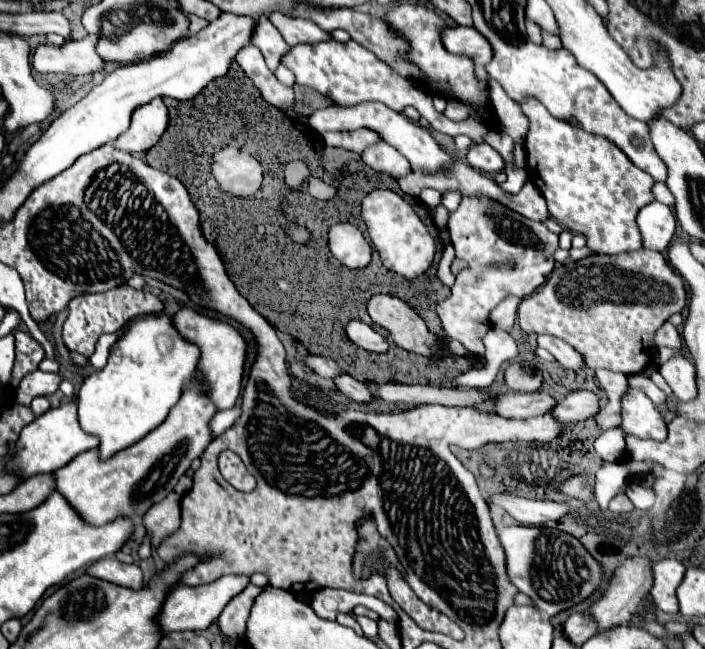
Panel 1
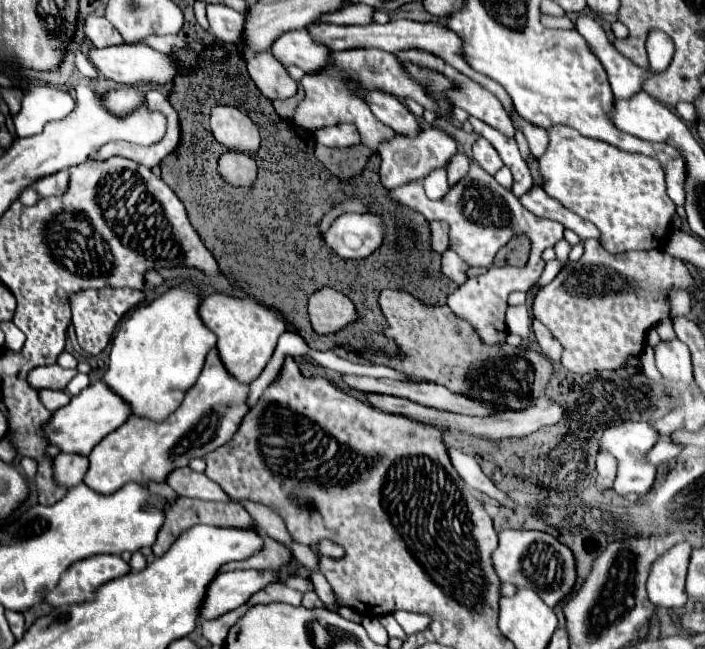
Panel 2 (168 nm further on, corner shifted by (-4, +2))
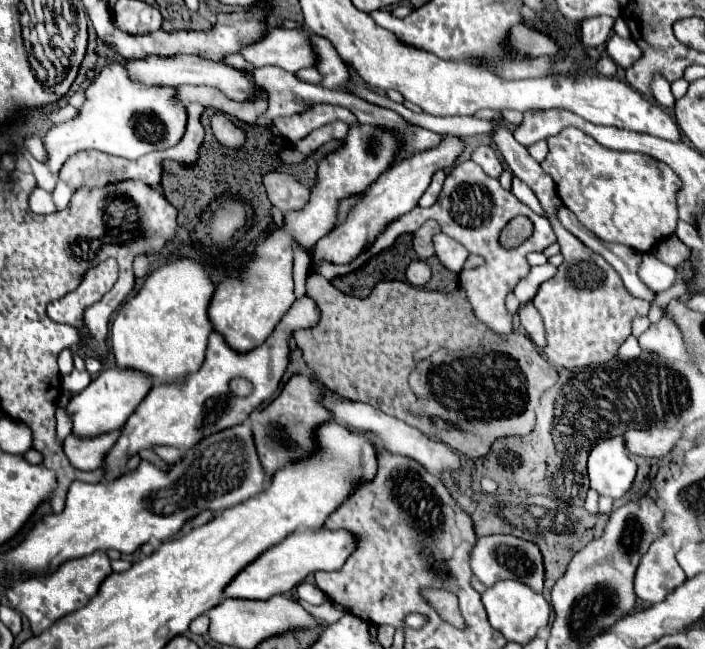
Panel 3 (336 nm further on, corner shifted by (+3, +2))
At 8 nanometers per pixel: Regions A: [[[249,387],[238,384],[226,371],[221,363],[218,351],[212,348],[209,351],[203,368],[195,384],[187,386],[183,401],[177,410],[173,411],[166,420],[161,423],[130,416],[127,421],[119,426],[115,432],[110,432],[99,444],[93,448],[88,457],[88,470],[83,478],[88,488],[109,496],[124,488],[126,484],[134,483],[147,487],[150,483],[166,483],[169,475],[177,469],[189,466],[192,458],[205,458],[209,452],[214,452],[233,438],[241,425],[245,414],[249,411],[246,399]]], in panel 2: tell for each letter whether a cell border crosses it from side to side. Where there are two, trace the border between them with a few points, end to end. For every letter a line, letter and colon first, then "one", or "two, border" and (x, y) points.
A: one

